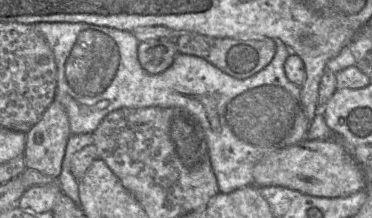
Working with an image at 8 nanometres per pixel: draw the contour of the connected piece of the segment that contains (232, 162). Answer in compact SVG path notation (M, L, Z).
M40 22L34 24L34 28L46 39L50 48L53 51L57 66L57 86L54 100L57 100L63 106L69 119L71 134L93 133L106 115L108 115L112 111L121 108L177 107L184 109L200 124L204 131L210 156L210 162L217 179L219 191L225 194L231 193L237 189L246 186L253 185L253 167L257 163L257 161L261 159L266 153L272 150L294 145L304 139L307 139L306 137L311 121L305 115L301 104L301 88L290 82L285 75L284 64L288 56L292 53L292 51L280 39L273 39L276 43L276 53L272 61L264 69L249 78L236 79L224 73L223 71L221 71L220 69L218 69L217 67L215 67L214 65L212 65L201 57L180 53L177 54L174 62L167 70L156 75L149 74L142 68L138 61L137 48L139 41L137 40L135 35L129 31L123 31L105 26L97 26L88 23L67 22Z

